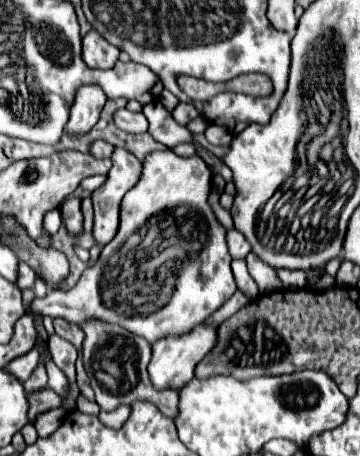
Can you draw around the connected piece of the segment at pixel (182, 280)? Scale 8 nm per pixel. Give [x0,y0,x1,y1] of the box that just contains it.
[33,148,237,344]

